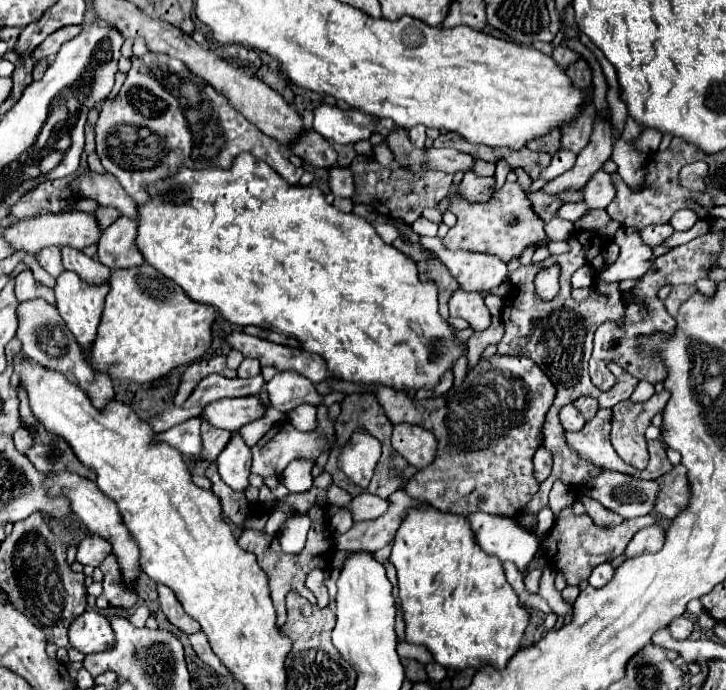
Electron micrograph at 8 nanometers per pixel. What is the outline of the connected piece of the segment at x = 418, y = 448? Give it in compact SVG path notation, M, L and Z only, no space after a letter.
M394 424L392 446L416 468L426 468L426 464L434 460L436 452L436 440L432 432L414 424Z

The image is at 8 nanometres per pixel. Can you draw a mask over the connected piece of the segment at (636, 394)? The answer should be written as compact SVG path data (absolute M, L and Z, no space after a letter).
M638 382L634 392L630 394L630 400L632 402L646 402L650 396L654 394L654 386L648 384L648 382Z

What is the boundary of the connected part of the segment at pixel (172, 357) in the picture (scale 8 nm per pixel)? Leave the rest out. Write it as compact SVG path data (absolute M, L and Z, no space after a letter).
M142 264L126 270L110 272L110 292L98 324L98 334L84 360L108 374L112 380L124 382L154 382L170 370L200 358L212 342L212 320L216 310L198 304L174 284L174 280L162 276L154 266Z

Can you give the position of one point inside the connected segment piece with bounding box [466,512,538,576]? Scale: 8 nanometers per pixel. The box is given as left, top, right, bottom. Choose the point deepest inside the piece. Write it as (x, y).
(502, 537)

